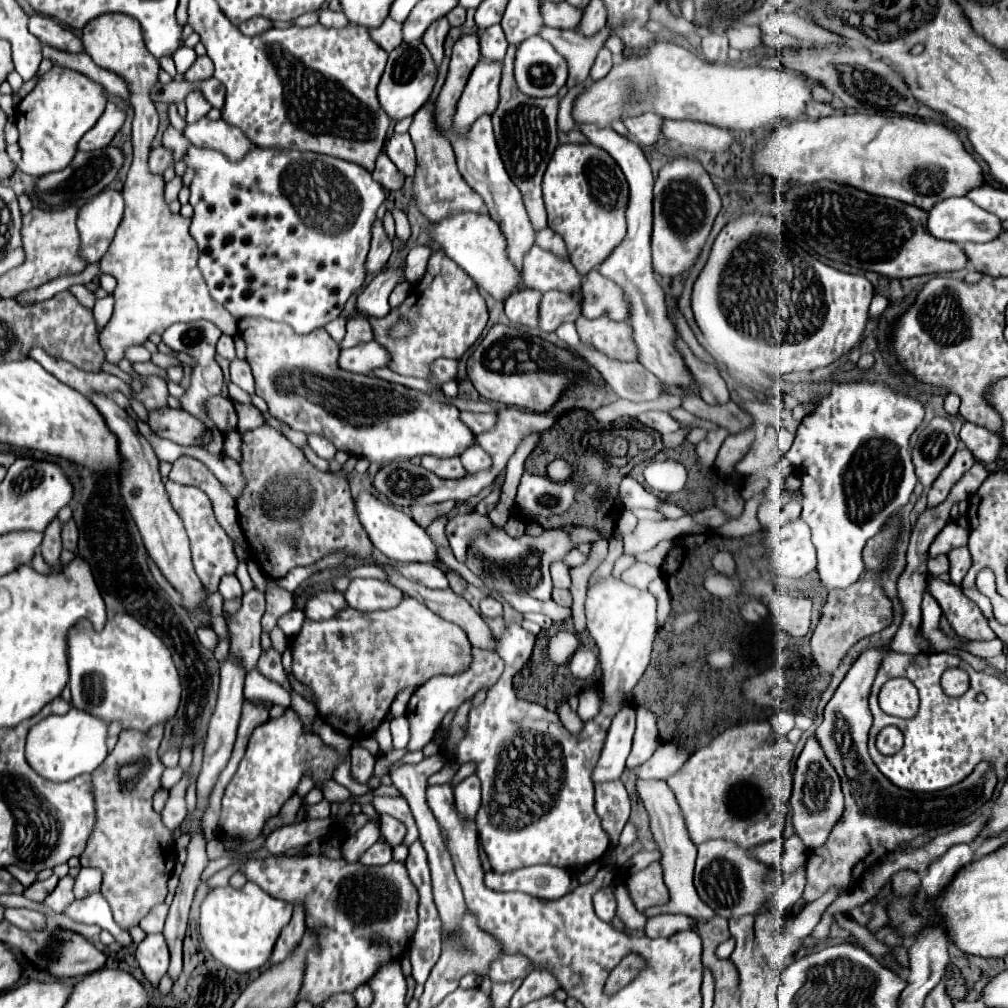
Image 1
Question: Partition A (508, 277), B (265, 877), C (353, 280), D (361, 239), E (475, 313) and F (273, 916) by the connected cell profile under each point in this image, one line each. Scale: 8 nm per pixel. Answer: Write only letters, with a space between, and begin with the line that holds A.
A
B
C D
E
F

